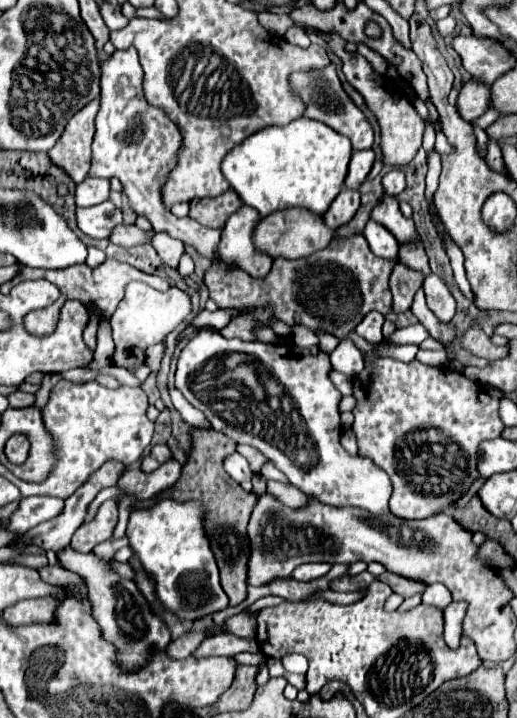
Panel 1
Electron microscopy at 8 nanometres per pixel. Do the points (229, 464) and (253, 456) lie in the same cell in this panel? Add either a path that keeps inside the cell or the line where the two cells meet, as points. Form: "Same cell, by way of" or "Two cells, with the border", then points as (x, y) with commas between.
Two cells, with the border (236, 452), (238, 452), (240, 455), (242, 455), (244, 459), (246, 459), (246, 461), (249, 463), (250, 469), (255, 474)

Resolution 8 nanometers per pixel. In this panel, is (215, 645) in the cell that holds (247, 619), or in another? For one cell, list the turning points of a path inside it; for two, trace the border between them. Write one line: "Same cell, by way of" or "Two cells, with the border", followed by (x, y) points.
Two cells, with the border (224, 633), (234, 634), (235, 636), (243, 638), (255, 638)

